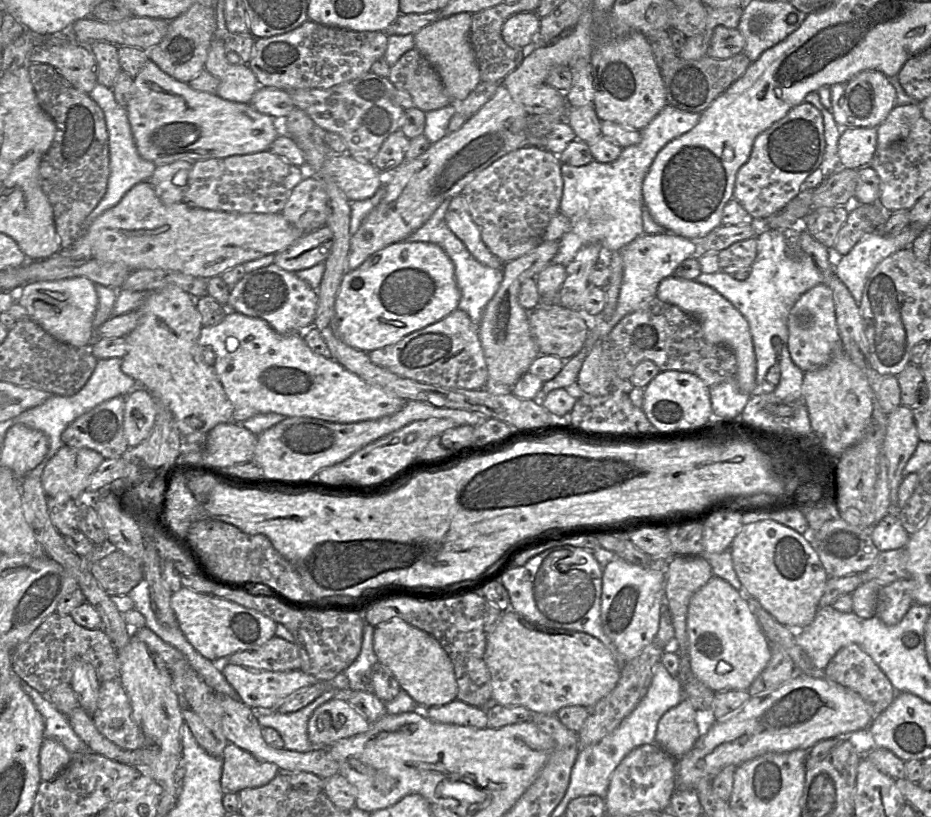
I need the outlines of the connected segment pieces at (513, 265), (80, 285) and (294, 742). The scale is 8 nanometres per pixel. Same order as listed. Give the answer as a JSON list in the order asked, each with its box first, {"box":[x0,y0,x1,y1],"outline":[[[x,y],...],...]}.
[{"box":[478,241,559,387],"outline":[[[542,241],[527,254],[504,264],[501,285],[488,302],[478,326],[488,377],[494,383],[513,387],[540,355],[530,329],[529,312],[531,311],[525,310],[519,304],[518,294],[522,283],[526,279],[535,278],[550,264],[558,249],[559,241]]]},{"box":[16,277,98,347],"outline":[[[73,277],[54,281],[36,281],[18,290],[16,301],[23,306],[28,318],[36,322],[57,340],[81,347],[92,345],[93,320],[98,305],[94,283],[86,277]]]},{"box":[253,690,341,752],"outline":[[[328,690],[304,708],[288,714],[280,713],[275,709],[253,710],[256,711],[256,718],[262,728],[273,728],[279,733],[285,749],[308,752],[314,748],[307,734],[311,715],[322,704],[339,695],[341,694],[335,690]]]}]

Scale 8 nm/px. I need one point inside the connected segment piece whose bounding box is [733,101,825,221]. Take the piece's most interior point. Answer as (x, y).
(783, 156)

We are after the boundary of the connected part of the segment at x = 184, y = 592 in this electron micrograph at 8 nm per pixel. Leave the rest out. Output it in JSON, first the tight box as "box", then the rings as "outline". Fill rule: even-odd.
{"box":[171,587,277,665],"outline":[[[186,587],[172,593],[171,607],[186,640],[203,658],[218,665],[226,663],[222,661],[232,654],[258,648],[275,636],[277,624],[270,618],[236,603],[197,593]]]}

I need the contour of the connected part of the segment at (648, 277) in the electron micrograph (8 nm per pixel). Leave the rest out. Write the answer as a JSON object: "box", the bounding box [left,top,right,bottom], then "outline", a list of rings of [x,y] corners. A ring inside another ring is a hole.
{"box":[590,232,698,339],"outline":[[[664,232],[660,234],[643,234],[621,251],[623,258],[623,279],[619,290],[615,311],[610,319],[597,315],[590,321],[590,331],[598,335],[598,339],[608,338],[614,326],[626,315],[638,310],[656,296],[662,280],[674,274],[676,268],[686,259],[698,253],[697,241]]]}

